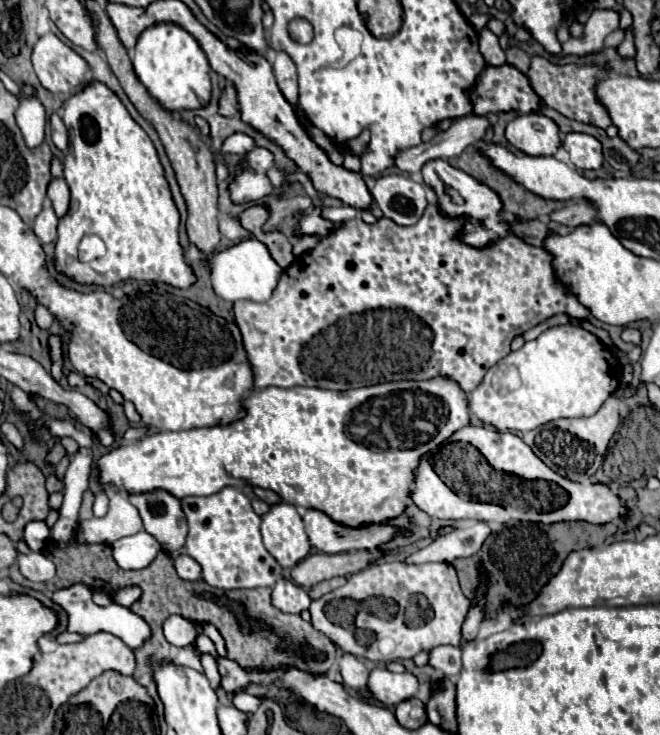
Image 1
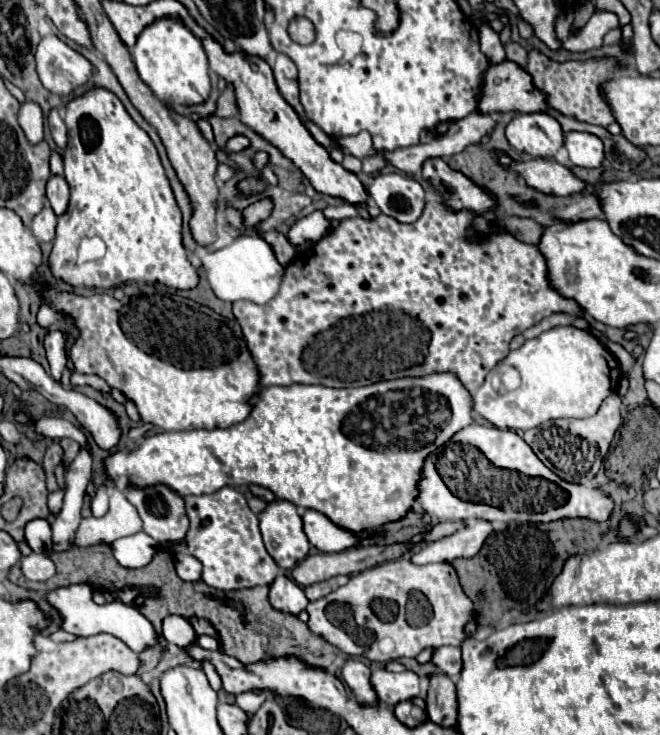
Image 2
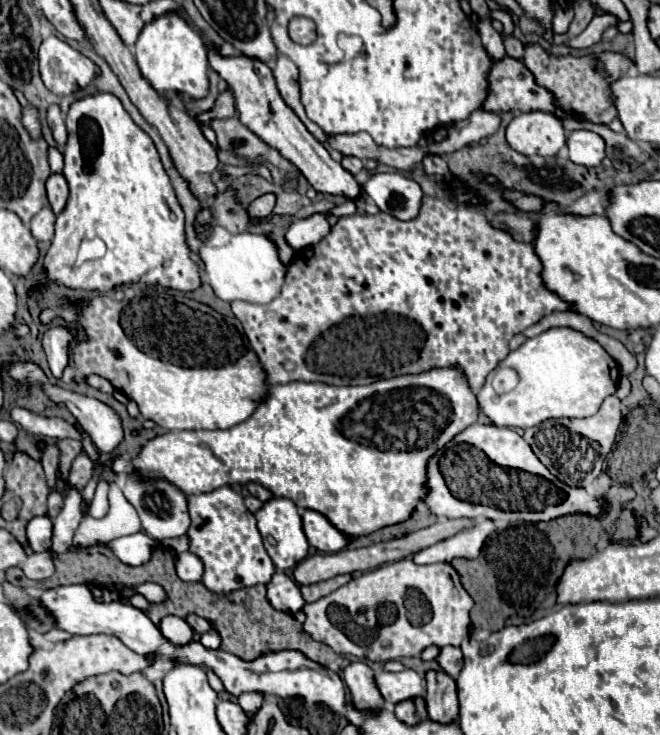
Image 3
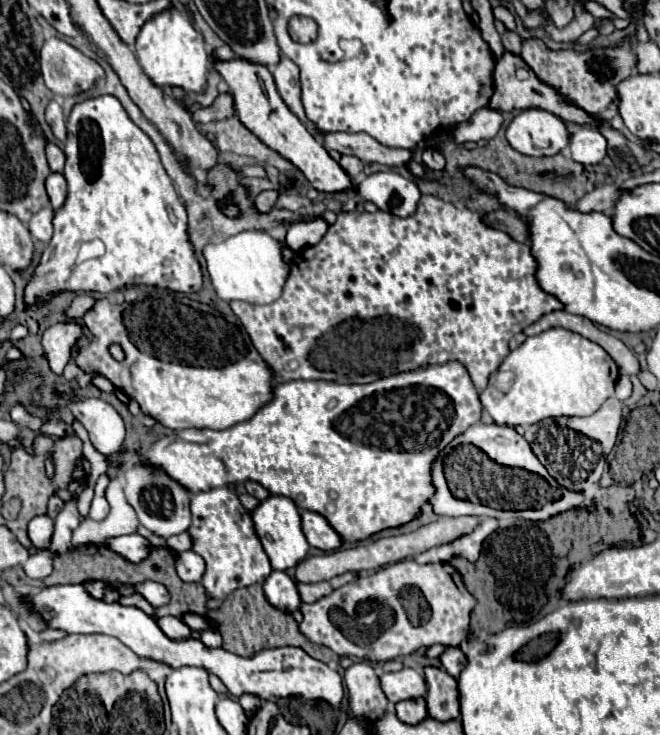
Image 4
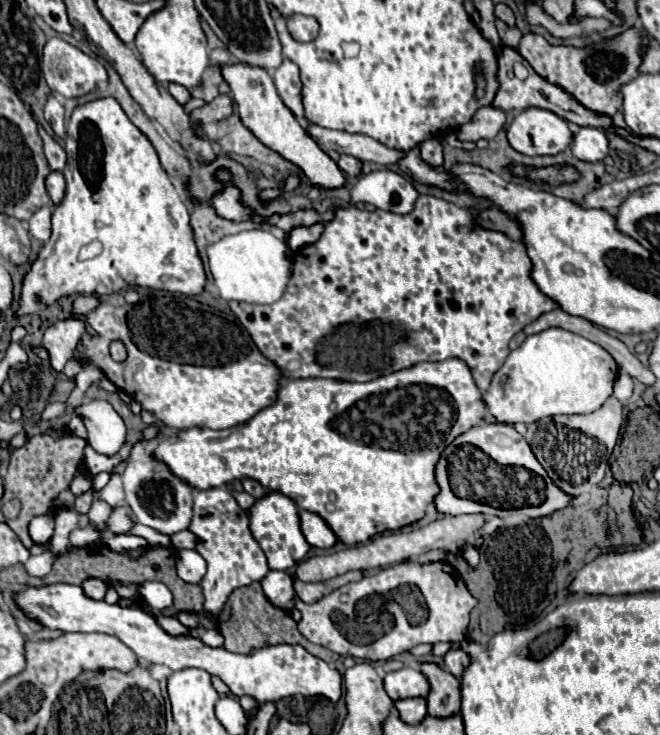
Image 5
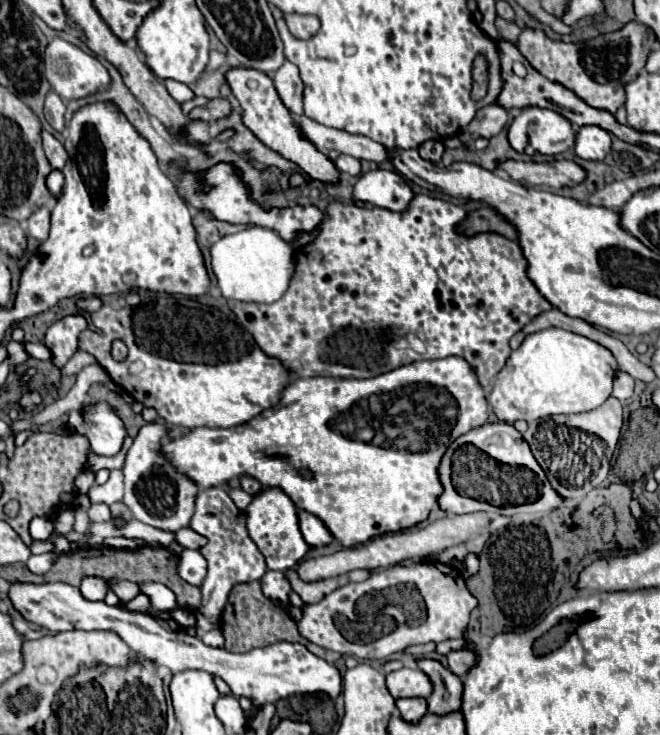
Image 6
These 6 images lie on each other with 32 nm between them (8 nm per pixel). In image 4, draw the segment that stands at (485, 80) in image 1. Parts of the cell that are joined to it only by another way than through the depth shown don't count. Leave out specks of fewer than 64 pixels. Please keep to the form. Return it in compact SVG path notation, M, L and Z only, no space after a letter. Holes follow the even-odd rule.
M504 52L498 60L496 60L496 70L494 70L494 96L490 100L490 108L494 110L502 110L502 112L514 112L514 110L528 110L528 108L540 108L540 110L548 110L556 116L560 116L566 122L574 122L578 126L592 126L598 128L602 124L602 120L592 120L592 116L588 116L588 112L580 112L580 108L576 108L576 104L568 104L568 100L564 100L564 96L560 96L560 92L556 92L556 88L544 84L542 80L538 80L538 76L528 68L528 64L524 64L524 60L518 54L512 52ZM524 66L528 70L528 78L526 80L518 80L516 78L516 68Z

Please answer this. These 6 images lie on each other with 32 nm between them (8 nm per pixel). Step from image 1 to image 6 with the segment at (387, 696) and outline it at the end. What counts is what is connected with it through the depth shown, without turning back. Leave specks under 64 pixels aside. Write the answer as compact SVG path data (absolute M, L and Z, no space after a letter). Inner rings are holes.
M402 668L396 672L386 674L388 690L394 698L430 698L432 682L430 678L418 668Z

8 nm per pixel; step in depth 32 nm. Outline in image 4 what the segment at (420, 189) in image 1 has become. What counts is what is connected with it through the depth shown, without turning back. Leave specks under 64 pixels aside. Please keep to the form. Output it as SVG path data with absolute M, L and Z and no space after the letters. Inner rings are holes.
M376 172L356 184L358 202L372 202L380 210L406 218L416 212L420 190L414 180L400 176L398 172Z

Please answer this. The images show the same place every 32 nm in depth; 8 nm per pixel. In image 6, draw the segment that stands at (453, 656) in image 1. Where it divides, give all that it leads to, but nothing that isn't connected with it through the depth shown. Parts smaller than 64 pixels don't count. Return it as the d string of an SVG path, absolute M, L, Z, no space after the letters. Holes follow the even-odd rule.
M464 648L460 652L448 654L448 668L462 680L468 674L468 668L472 668L472 664L476 664L476 652L472 648Z

